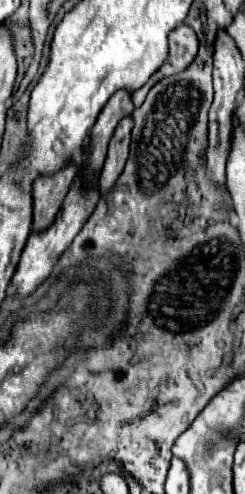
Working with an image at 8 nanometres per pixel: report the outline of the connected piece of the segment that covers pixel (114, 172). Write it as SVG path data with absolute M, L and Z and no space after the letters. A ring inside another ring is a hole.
M127 116L125 120L121 120L121 124L117 126L117 132L113 134L111 142L109 142L109 152L107 152L107 160L105 166L101 170L99 176L99 192L107 194L113 184L117 182L117 178L121 176L127 156L129 156L129 140L131 140L131 128L133 128L133 118Z

